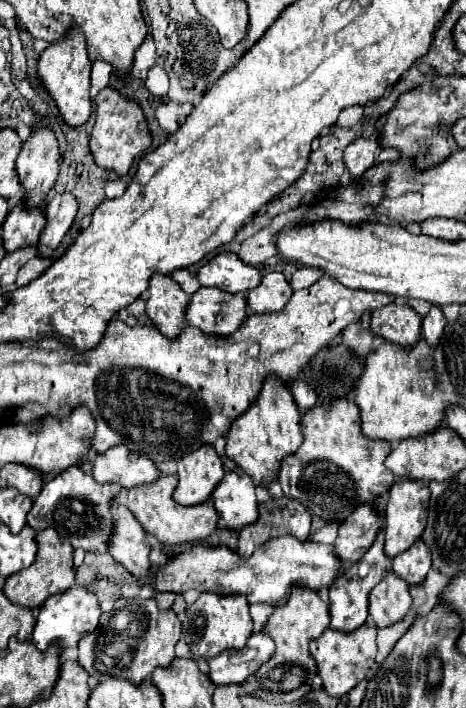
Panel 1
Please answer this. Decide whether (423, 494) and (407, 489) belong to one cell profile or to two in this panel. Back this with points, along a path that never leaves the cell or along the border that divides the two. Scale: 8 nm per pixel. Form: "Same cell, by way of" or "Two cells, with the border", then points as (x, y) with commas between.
Same cell, by way of (413, 492)

